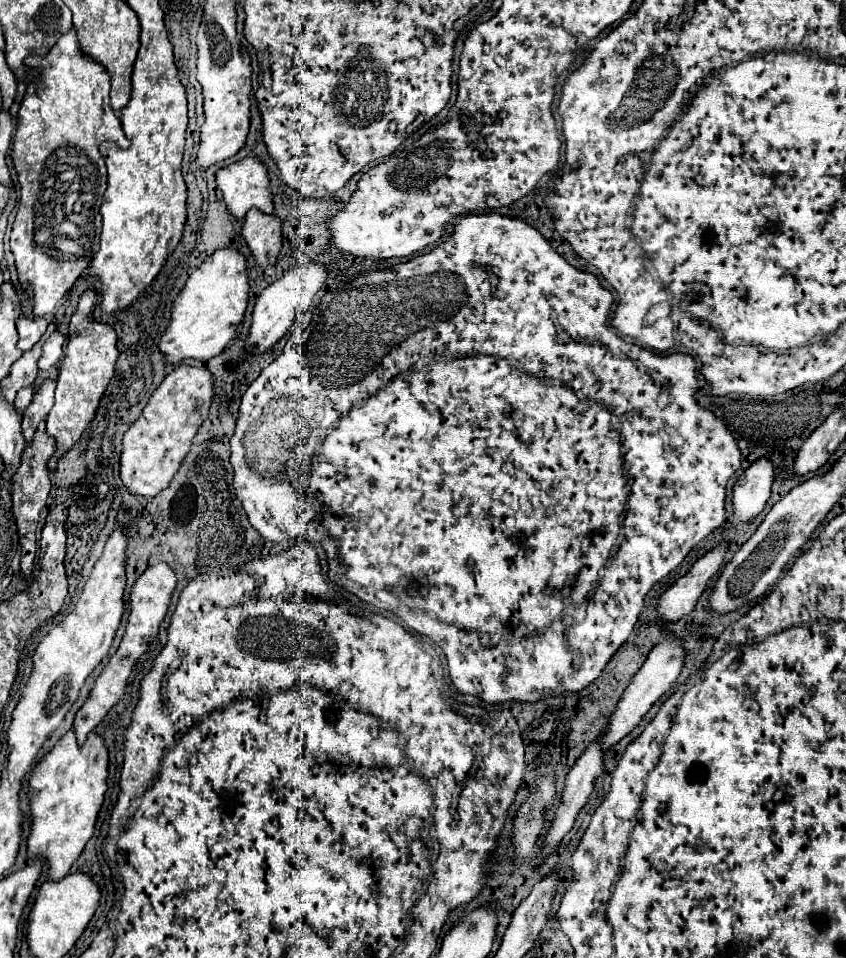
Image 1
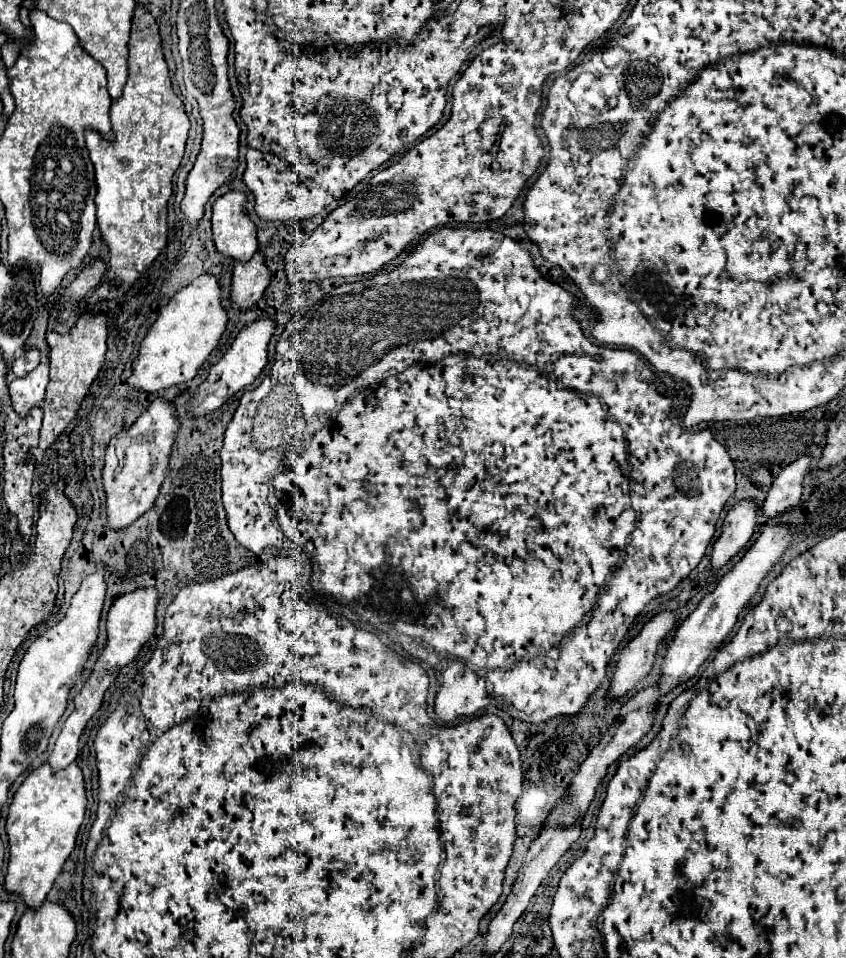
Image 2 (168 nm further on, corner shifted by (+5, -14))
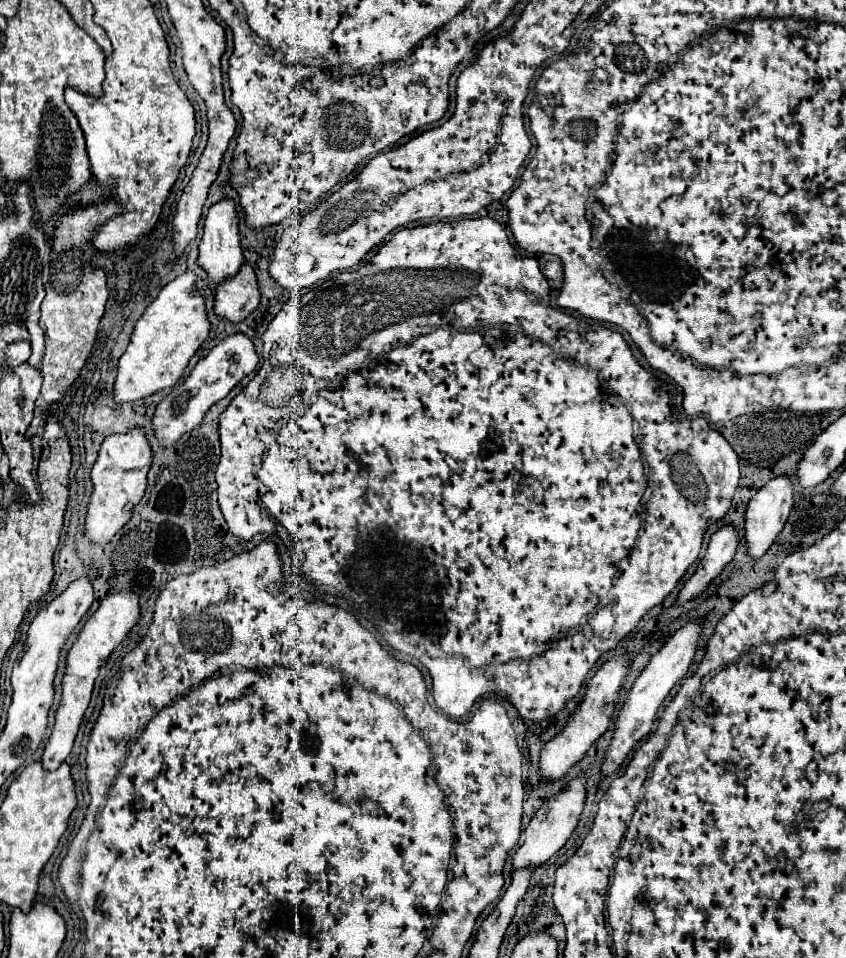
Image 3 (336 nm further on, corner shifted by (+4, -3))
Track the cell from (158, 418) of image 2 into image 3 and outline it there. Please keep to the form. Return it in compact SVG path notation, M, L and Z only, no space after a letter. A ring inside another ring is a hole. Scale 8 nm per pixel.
M141 429L127 435L111 435L103 441L99 457L91 467L91 499L85 517L85 539L93 545L105 545L131 519L133 507L141 501L147 487L147 471L151 467L151 447Z

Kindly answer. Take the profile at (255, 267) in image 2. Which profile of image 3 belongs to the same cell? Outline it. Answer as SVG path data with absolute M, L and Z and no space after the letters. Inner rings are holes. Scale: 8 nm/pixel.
M243 265L233 279L229 279L227 283L221 283L215 291L215 313L225 321L241 323L257 309L257 305L259 305L259 289L257 289L255 273L249 265Z

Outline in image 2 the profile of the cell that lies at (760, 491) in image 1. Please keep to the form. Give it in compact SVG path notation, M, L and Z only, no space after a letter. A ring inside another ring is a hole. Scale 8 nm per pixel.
M740 500L738 504L734 504L722 524L722 534L714 544L714 552L712 552L712 566L720 568L724 566L728 560L732 560L752 538L754 528L756 528L756 520L758 520L758 504L754 500Z

